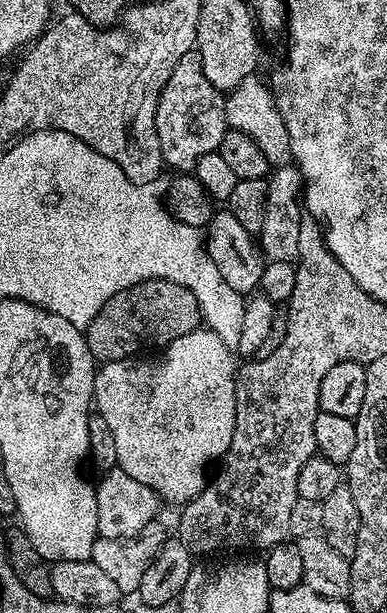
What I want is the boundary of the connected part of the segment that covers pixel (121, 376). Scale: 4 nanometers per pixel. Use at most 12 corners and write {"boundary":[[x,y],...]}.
{"boundary":[[208,327],[158,361],[104,362],[96,412],[119,468],[192,501],[237,414]]}

